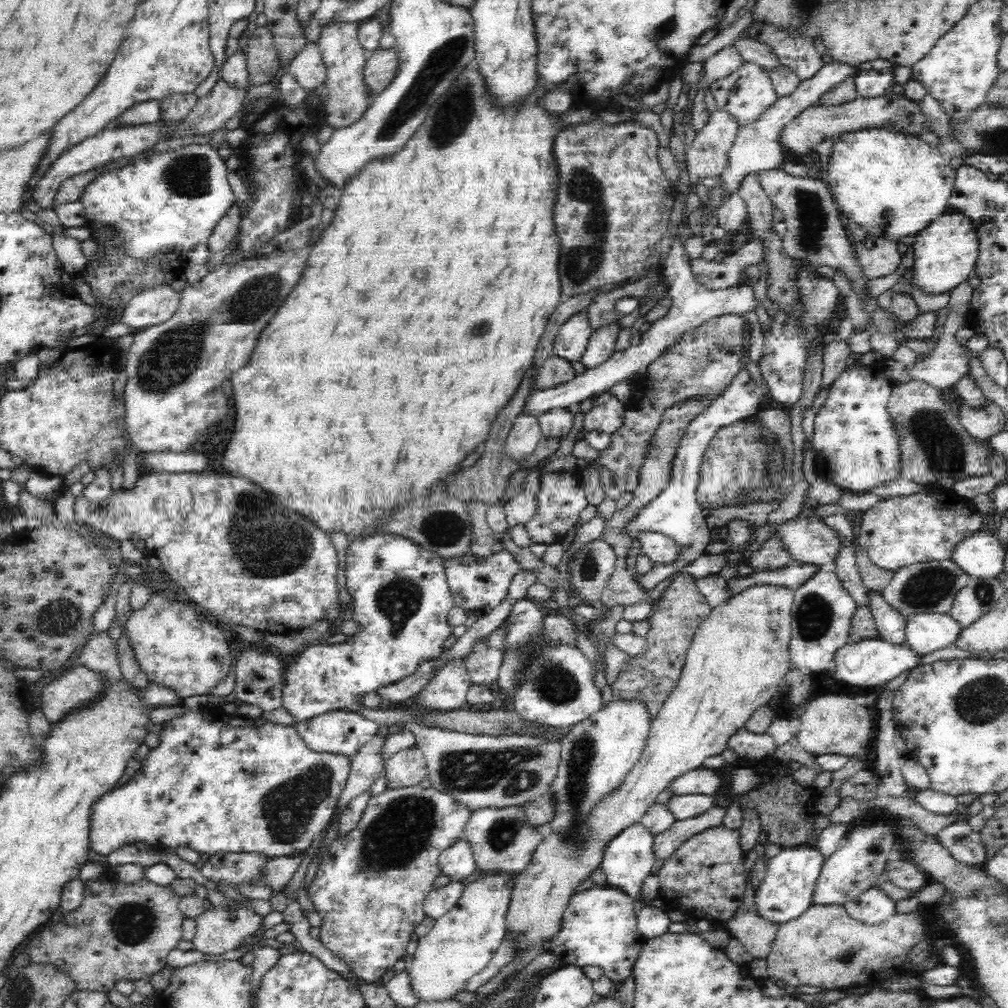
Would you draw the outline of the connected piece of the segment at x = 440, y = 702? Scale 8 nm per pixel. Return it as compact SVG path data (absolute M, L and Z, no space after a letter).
M456 659L443 666L432 682L418 694L417 708L456 711L468 708L466 695L471 687L467 666Z

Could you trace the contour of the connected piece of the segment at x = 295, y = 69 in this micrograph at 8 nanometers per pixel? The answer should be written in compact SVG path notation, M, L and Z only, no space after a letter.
M307 41L289 64L289 72L304 90L316 89L325 82L326 70L320 47L314 41Z

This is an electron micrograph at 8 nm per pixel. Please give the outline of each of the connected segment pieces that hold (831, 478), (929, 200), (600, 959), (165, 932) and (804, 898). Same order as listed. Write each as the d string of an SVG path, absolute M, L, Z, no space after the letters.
M883 364L846 366L831 385L830 393L815 414L811 440L822 477L844 491L859 494L888 486L903 478L900 472L899 438L887 409L894 383L884 376Z
M862 129L839 135L828 158L826 186L844 217L850 216L868 231L868 235L898 242L902 237L918 235L931 225L932 220L946 213L956 171L950 165L950 158L936 143L895 130Z
M586 885L568 901L560 918L560 930L556 932L549 951L562 964L576 967L596 966L614 982L622 982L632 972L632 962L646 939L637 927L635 900L615 887Z
M144 878L135 883L123 883L118 880L104 880L104 888L100 892L100 882L86 881L81 905L76 910L65 913L62 922L44 928L44 934L32 933L24 942L25 953L32 963L54 965L69 974L75 982L77 990L90 992L110 992L120 980L140 980L151 978L168 966L168 954L176 949L182 940L182 922L185 916L179 909L181 897L169 886L158 886Z
M810 844L782 848L778 854L766 859L766 872L755 892L757 913L766 921L777 925L790 922L804 914L811 905L815 884L825 860L824 855Z

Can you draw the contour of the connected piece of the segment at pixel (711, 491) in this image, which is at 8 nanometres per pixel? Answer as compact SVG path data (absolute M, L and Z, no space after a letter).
M756 415L736 420L716 430L702 456L699 482L695 492L696 503L705 515L723 506L733 506L733 499L737 498L738 492L746 488L766 486L765 468L769 463L765 460L765 445L761 442L764 429L766 427Z

